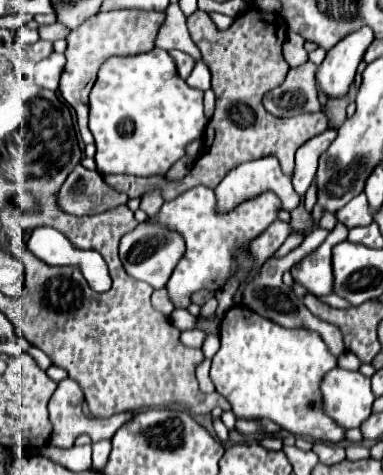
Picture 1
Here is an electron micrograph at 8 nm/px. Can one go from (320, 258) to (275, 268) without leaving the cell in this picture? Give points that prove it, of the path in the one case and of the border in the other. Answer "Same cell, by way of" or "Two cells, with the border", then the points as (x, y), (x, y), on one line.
Two cells, with the border (292, 289), (283, 283), (284, 273), (289, 271), (301, 258), (306, 257), (314, 249), (320, 247), (326, 240), (329, 232)

